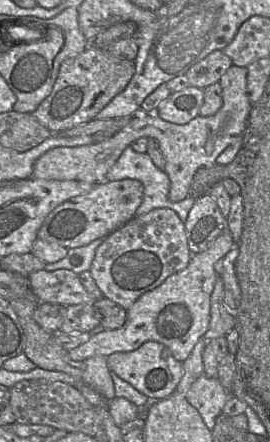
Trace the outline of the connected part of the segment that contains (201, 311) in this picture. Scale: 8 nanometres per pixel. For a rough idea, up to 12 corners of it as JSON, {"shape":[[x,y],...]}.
{"shape":[[224,230],[142,294],[122,327],[68,351],[85,361],[147,341],[183,363],[208,330]]}

